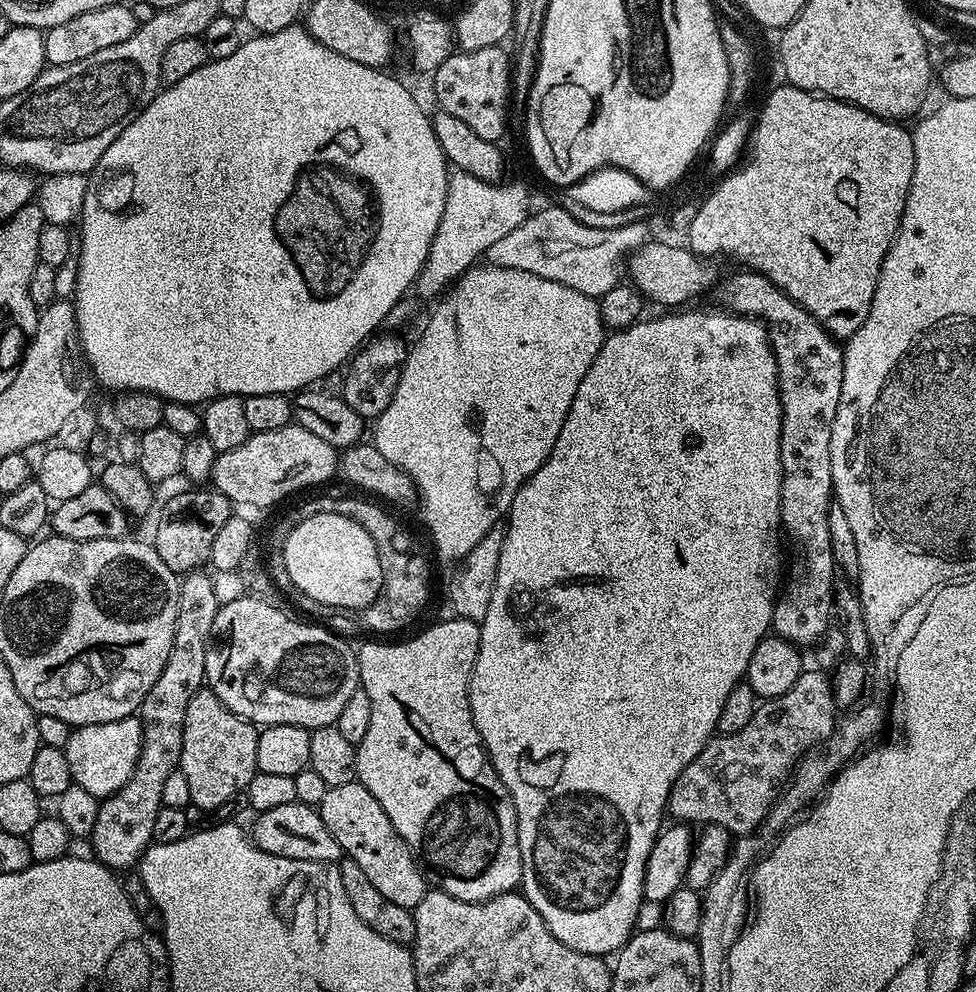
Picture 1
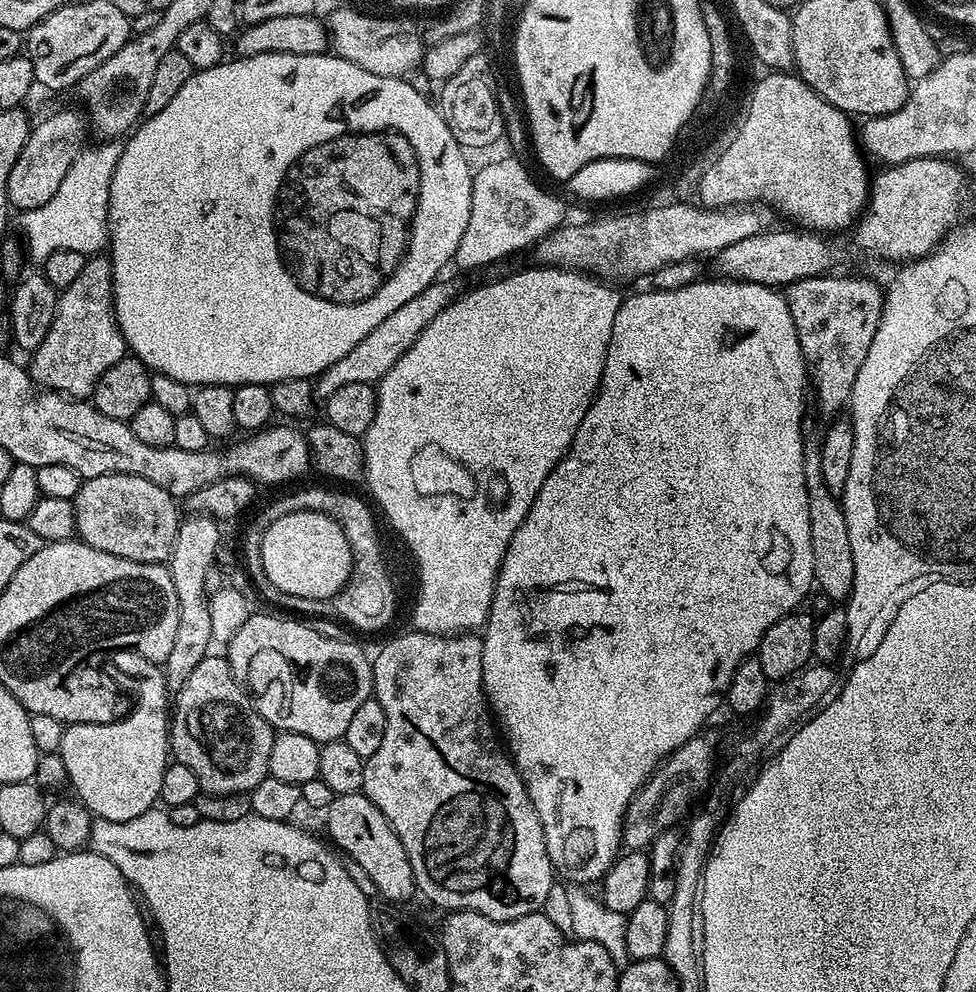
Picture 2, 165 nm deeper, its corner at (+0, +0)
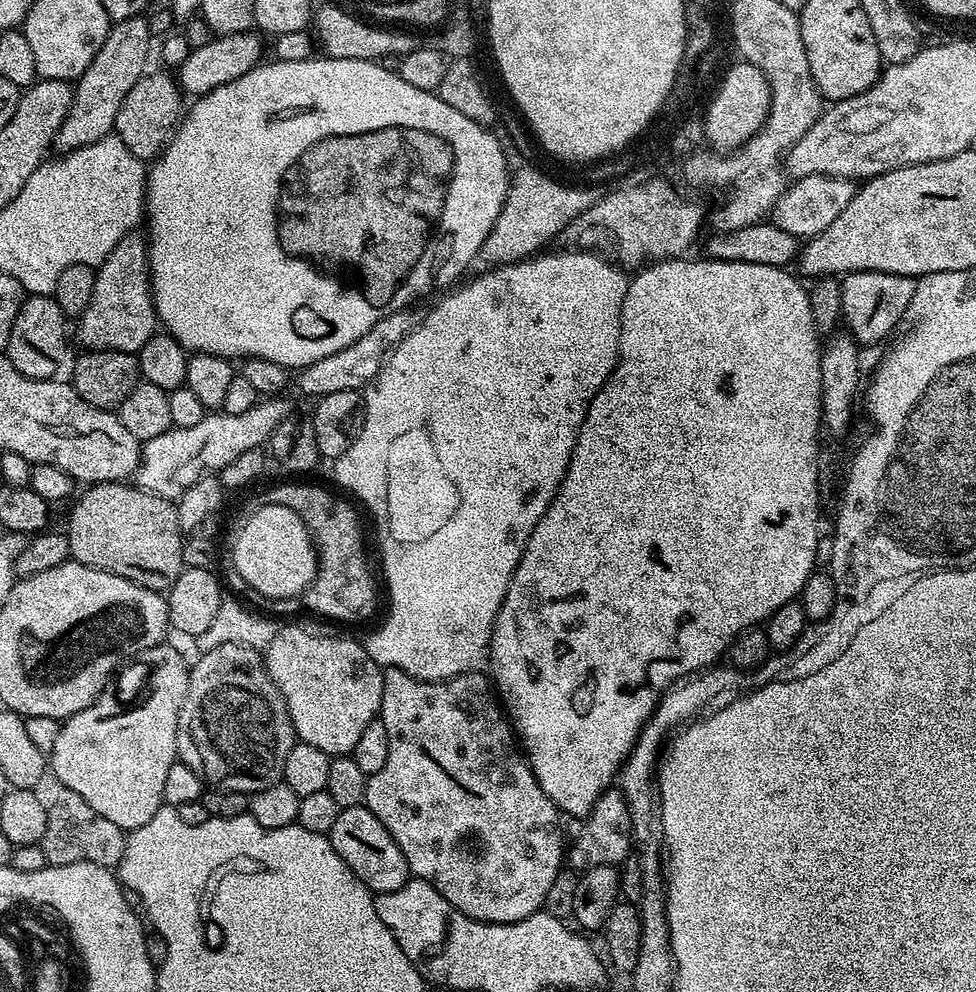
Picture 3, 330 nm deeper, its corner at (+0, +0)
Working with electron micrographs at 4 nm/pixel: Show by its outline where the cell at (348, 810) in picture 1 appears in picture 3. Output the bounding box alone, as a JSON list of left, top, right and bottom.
[327,806,410,894]

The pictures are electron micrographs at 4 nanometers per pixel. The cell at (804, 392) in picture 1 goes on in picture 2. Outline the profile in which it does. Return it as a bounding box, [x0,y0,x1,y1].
[786,275,885,418]

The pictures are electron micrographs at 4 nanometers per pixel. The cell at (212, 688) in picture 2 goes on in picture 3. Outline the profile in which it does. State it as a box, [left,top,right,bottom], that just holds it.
[176,642,298,794]

